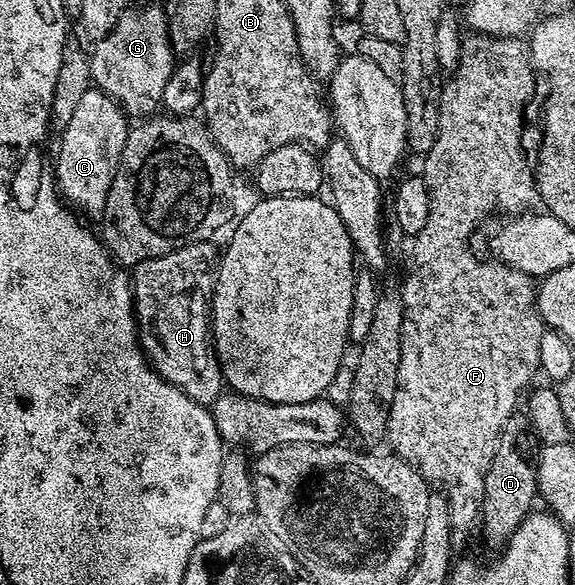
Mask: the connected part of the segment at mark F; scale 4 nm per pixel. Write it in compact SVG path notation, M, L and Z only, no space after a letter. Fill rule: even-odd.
M484 34L466 35L461 42L460 63L452 69L450 80L444 81L441 90L441 113L439 114L439 130L435 134L435 146L423 158L423 175L425 185L431 198L431 210L427 214L427 226L419 230L417 236L412 237L413 244L413 269L405 280L405 289L399 292L399 299L405 305L405 317L401 327L401 345L399 346L399 378L393 405L389 411L389 426L387 429L388 443L393 443L392 451L401 459L406 460L412 468L420 474L430 485L438 484L440 491L449 501L449 513L451 514L451 526L453 527L453 547L461 550L465 544L465 532L469 527L478 523L481 514L481 503L483 502L483 486L487 470L491 470L491 458L495 458L495 450L499 450L499 438L503 434L503 426L515 415L513 408L521 391L533 380L533 375L538 375L541 363L539 362L539 342L543 342L543 334L547 330L545 323L535 307L537 302L537 288L534 281L524 272L506 270L504 267L493 264L476 264L469 257L465 247L473 236L480 220L488 218L492 212L507 212L503 214L521 214L532 209L538 203L537 181L531 160L525 157L521 149L521 123L525 120L525 107L533 96L533 76L535 69L529 58L526 45L517 38L498 38Z

